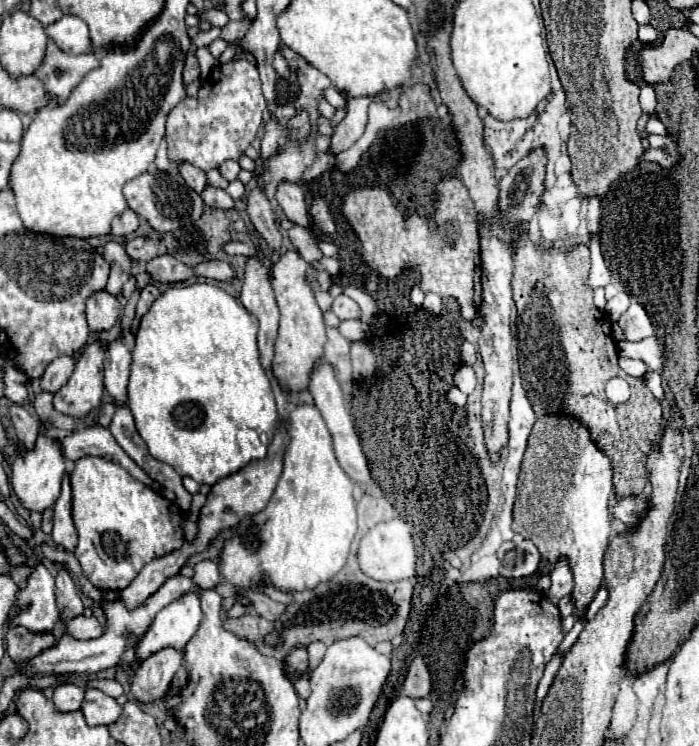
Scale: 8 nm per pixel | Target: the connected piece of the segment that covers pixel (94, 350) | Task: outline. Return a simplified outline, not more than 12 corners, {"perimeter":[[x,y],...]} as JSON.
{"perimeter":[[87,345],[53,407],[87,417],[103,401],[103,355]]}

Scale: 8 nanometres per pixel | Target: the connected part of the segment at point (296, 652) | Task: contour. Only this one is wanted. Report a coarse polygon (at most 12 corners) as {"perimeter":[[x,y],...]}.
{"perimeter":[[293,649],[285,659],[289,671],[301,675],[307,667],[307,649]]}

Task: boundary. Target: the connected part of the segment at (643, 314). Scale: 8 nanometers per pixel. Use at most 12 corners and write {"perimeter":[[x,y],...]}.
{"perimeter":[[637,301],[619,317],[627,341],[653,335],[651,319]]}

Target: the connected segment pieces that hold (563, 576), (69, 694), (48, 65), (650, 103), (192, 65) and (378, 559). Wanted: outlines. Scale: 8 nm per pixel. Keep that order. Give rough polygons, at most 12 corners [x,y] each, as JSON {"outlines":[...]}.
{"outlines":[[[567,559],[551,571],[547,599],[557,605],[573,589]],[[69,683],[55,689],[51,701],[57,711],[77,711],[83,689]],[[53,41],[35,75],[63,103],[99,65],[95,55],[67,55]],[[643,85],[639,99],[643,111],[653,115],[653,85]],[[195,53],[187,55],[183,81],[185,85],[199,79],[199,61]],[[373,527],[359,545],[361,571],[375,581],[415,575],[411,527]]]}

